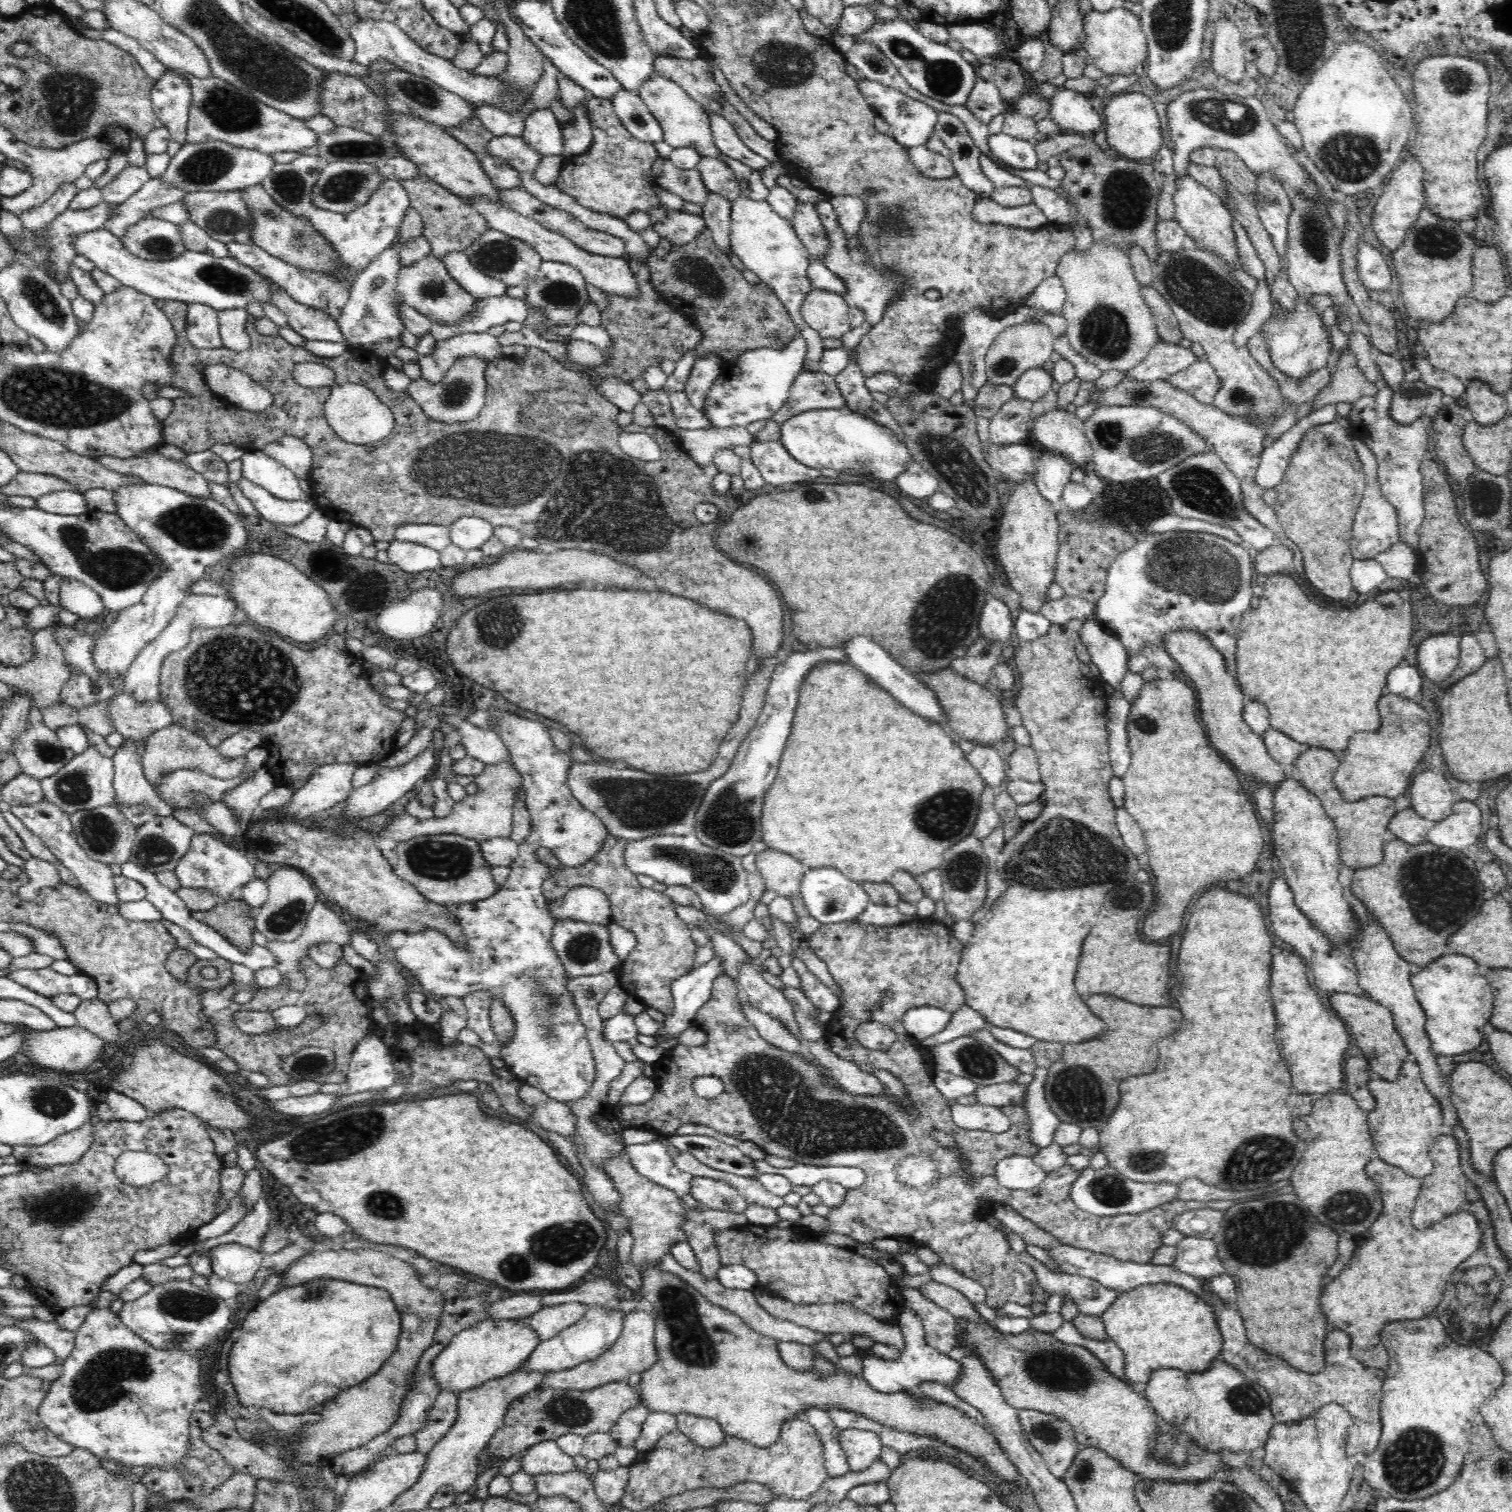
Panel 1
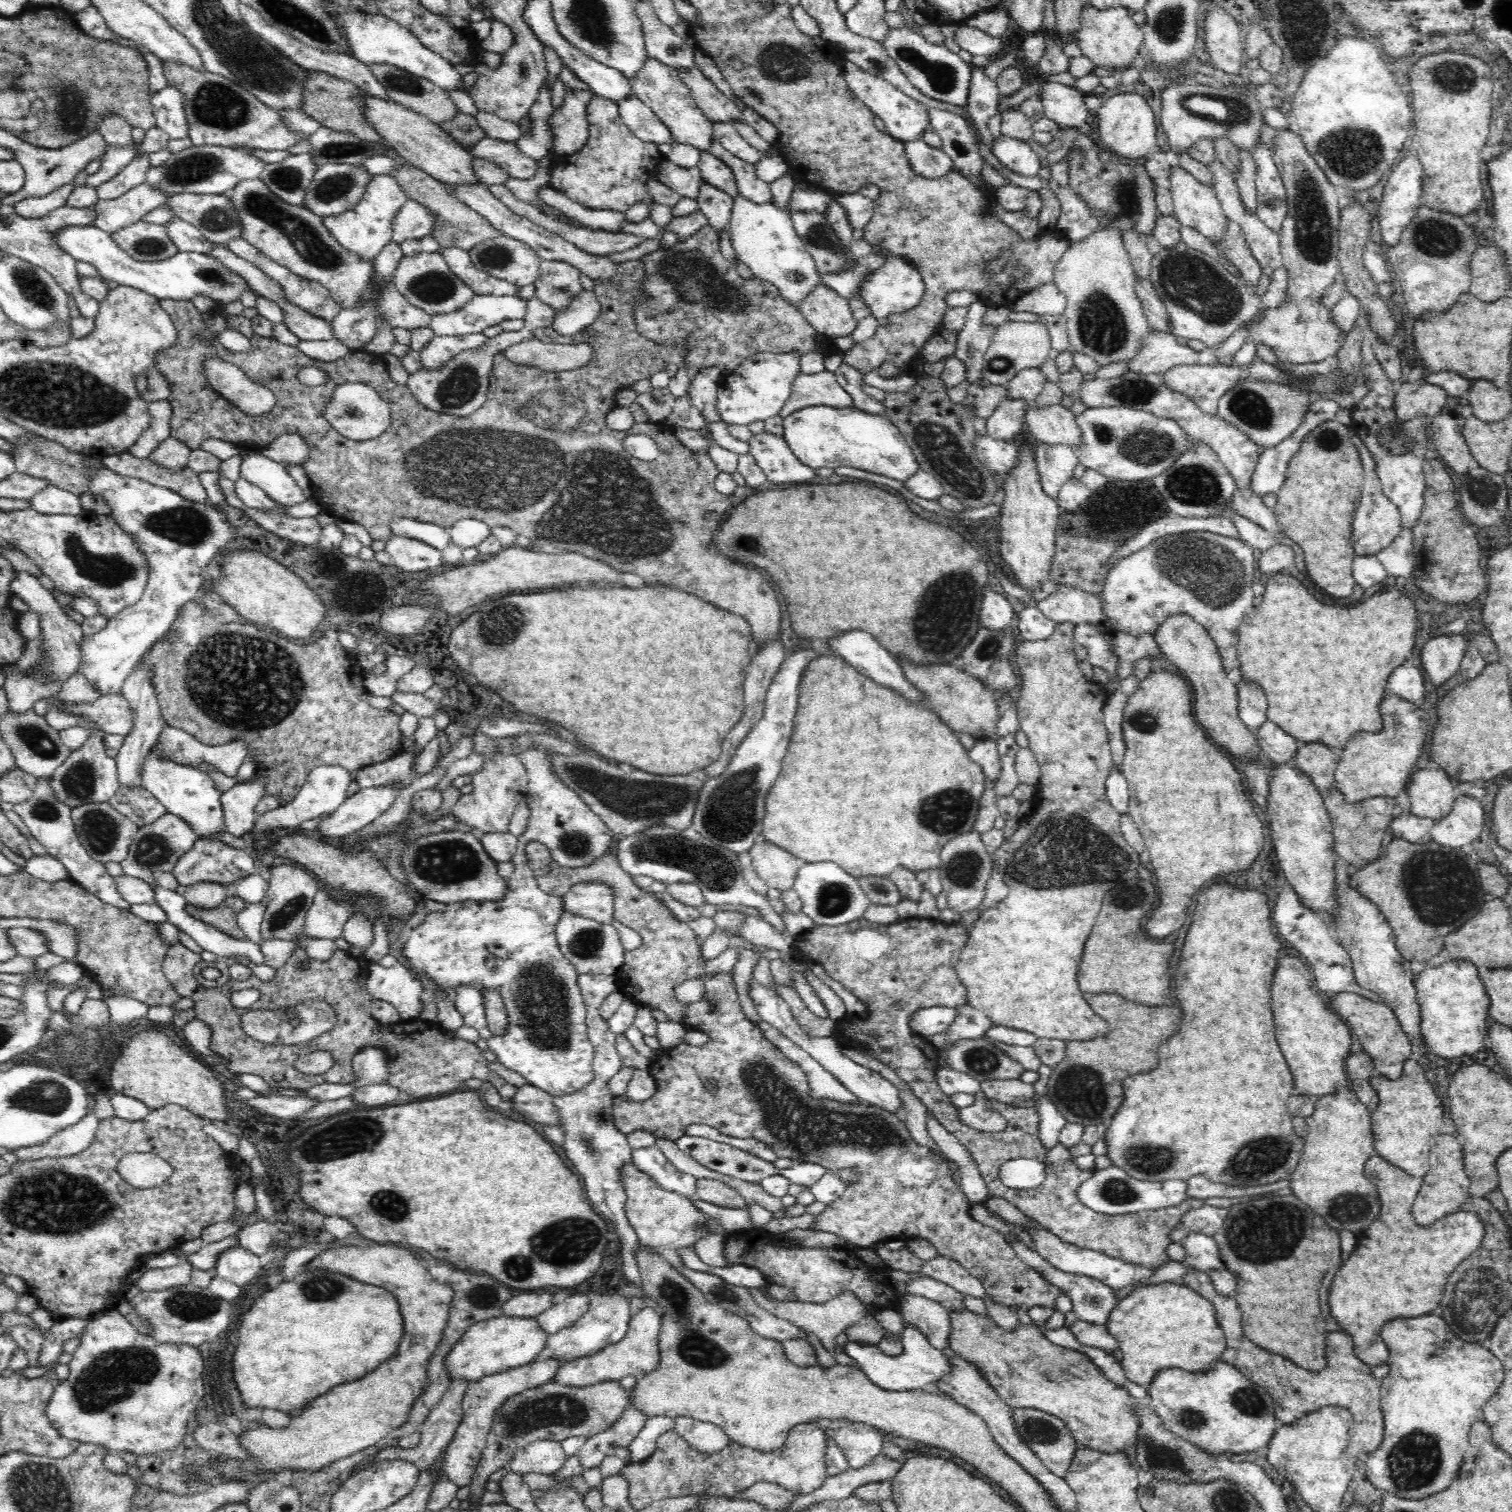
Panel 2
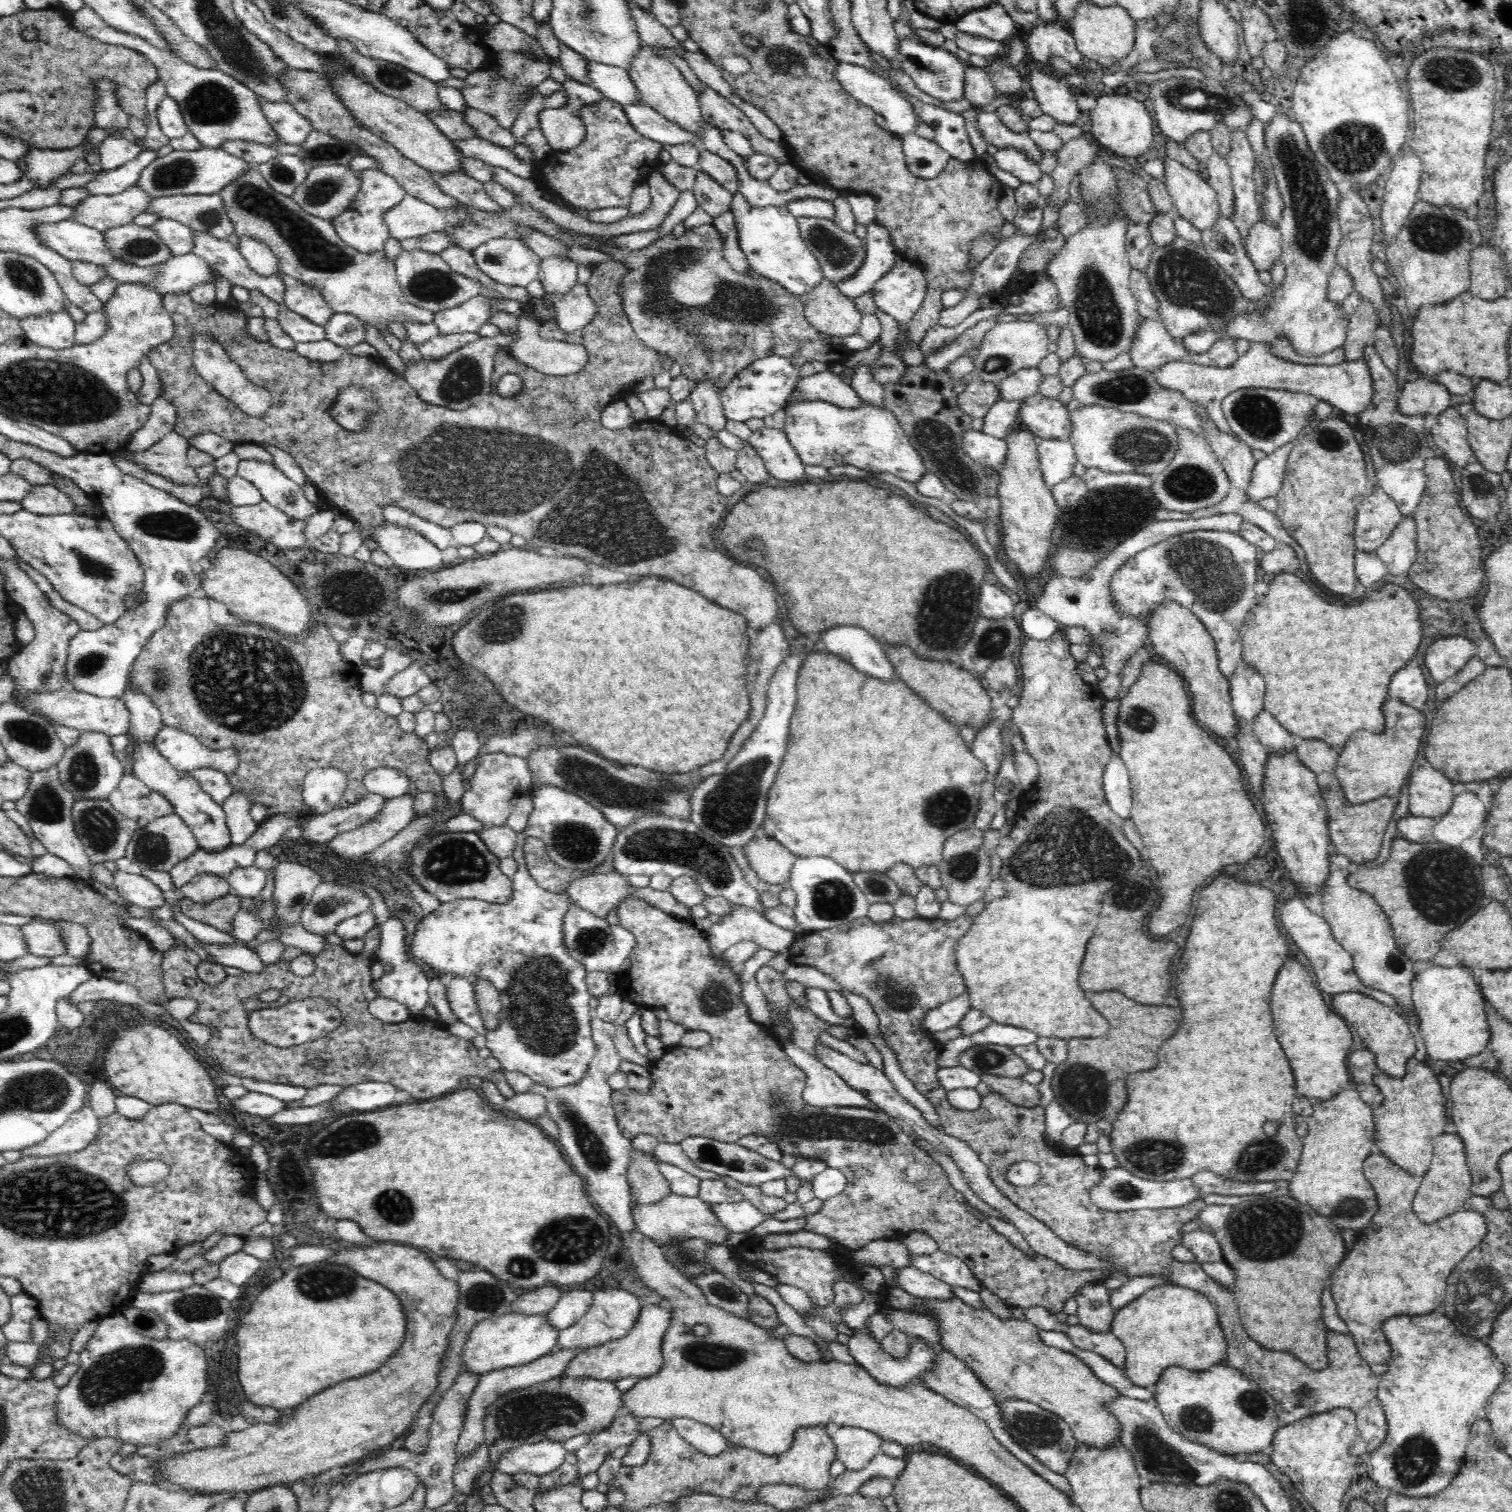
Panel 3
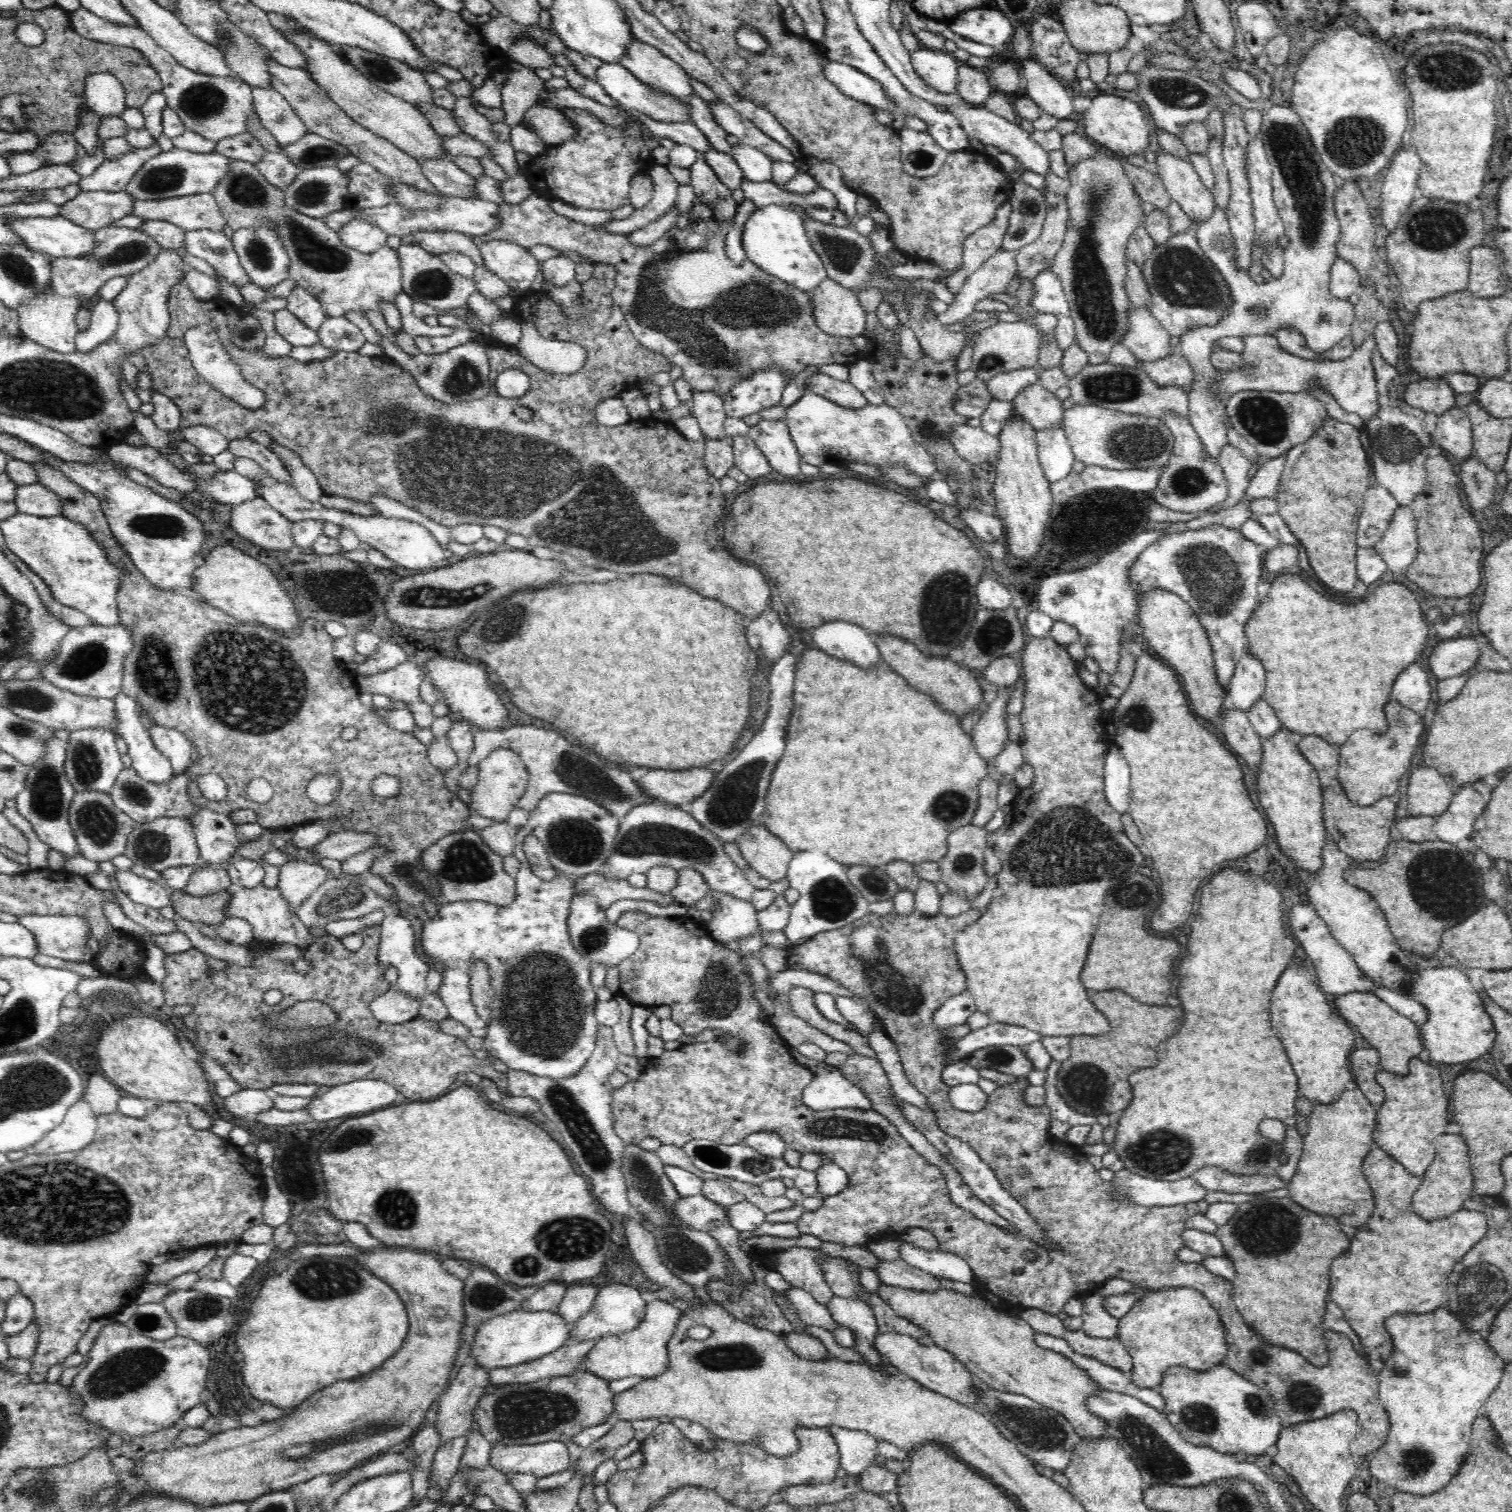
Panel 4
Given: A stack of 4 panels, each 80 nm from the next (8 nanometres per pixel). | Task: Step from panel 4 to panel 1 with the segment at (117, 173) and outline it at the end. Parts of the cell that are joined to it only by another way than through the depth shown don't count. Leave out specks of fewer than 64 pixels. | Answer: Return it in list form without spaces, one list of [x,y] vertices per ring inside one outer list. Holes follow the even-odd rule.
[[[129,165],[126,167],[118,177],[114,178],[110,184],[102,188],[103,202],[112,205],[120,205],[126,203],[128,198],[131,198],[134,194],[137,194],[138,190],[142,189],[142,186],[146,185],[146,182],[150,180],[147,168],[145,166],[138,167],[134,165]]]

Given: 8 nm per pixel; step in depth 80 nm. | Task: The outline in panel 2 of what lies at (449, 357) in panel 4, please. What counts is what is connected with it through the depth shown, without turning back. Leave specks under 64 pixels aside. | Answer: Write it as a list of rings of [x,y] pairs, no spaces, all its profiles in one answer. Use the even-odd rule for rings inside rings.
[[[535,297],[527,300],[527,308],[530,315],[525,319],[525,326],[518,332],[504,332],[495,338],[489,338],[488,342],[478,348],[478,350],[464,350],[457,354],[438,369],[420,368],[418,372],[410,375],[407,387],[412,391],[416,400],[422,406],[439,412],[440,414],[454,414],[457,416],[470,416],[478,410],[487,399],[487,390],[490,384],[489,378],[493,367],[493,358],[496,353],[502,353],[506,348],[510,348],[513,344],[520,344],[524,340],[532,340],[535,338],[535,332],[538,328],[547,328],[552,326],[554,317],[556,316],[554,309],[545,302]]]

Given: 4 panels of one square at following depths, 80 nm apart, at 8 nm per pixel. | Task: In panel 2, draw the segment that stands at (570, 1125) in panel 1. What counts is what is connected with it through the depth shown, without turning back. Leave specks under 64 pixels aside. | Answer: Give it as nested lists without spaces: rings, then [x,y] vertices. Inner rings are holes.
[[[526,1084],[518,1087],[514,1098],[512,1098],[512,1107],[518,1114],[543,1126],[560,1125],[560,1113],[554,1105],[553,1096],[545,1090]]]

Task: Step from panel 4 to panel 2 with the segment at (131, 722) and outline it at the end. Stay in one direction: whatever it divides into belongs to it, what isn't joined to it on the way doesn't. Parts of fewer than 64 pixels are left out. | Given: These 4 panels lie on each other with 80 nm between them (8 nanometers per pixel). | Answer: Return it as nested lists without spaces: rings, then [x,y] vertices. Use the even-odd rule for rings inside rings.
[[[150,752],[144,756],[142,786],[166,807],[168,813],[186,821],[196,831],[197,837],[215,839],[211,834],[226,831],[220,789],[214,785],[214,779],[206,771],[180,765],[172,760],[160,760],[156,753]]]

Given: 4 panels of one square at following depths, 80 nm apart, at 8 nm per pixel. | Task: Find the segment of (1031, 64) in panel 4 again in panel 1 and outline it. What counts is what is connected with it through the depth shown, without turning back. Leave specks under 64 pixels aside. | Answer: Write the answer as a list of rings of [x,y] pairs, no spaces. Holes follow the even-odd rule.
[[[1058,87],[1047,109],[1063,132],[1093,135],[1102,126],[1103,117],[1092,107],[1091,97],[1075,90]]]

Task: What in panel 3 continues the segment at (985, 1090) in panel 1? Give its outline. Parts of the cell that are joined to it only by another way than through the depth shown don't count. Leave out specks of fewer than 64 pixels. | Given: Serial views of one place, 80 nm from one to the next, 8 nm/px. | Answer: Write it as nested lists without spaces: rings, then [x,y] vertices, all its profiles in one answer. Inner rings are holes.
[[[980,1074],[991,1092],[998,1092],[1006,1100],[1024,1108],[1032,1108],[1041,1104],[1041,1094],[1038,1085],[1026,1082],[1023,1077],[1008,1079],[995,1074]]]

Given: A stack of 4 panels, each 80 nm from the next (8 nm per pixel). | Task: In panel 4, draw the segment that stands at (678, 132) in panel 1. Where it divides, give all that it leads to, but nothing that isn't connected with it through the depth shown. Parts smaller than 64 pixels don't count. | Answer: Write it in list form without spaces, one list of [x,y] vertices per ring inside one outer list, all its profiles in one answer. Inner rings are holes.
[[[634,38],[626,54],[622,54],[620,63],[640,82],[677,98],[685,106],[690,106],[694,90],[688,74],[659,48]]]

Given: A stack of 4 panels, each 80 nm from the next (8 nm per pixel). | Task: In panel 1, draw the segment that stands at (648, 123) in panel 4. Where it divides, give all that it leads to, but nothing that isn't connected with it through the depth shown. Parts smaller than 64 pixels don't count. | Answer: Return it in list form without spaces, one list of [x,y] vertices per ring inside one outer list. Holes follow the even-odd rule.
[[[622,89],[611,98],[611,103],[618,118],[634,138],[651,143],[663,140],[662,127],[638,93]]]

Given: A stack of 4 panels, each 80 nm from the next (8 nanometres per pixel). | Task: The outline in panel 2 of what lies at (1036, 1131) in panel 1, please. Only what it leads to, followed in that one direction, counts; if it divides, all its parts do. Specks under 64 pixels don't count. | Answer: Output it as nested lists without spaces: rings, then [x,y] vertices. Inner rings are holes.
[[[1040,1065],[1038,1080],[1032,1084],[1035,1092],[1034,1108],[1039,1114],[1039,1139],[1046,1149],[1059,1143],[1059,1132],[1067,1123],[1066,1118],[1058,1112],[1055,1104],[1048,1098],[1047,1084],[1051,1075],[1051,1066]]]

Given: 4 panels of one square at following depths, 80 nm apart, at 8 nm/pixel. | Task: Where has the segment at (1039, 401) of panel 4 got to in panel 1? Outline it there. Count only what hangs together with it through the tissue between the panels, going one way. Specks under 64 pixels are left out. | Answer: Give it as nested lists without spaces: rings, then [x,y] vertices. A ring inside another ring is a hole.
[[[1054,408],[1046,414],[1040,414],[1034,420],[1030,435],[1032,444],[1063,454],[1082,470],[1088,468],[1094,454],[1086,436],[1084,421],[1068,409]]]

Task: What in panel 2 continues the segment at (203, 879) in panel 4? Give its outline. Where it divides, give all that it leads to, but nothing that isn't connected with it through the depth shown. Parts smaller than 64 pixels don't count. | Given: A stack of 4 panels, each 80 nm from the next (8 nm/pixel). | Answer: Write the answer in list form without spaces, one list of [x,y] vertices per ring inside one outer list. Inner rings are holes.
[[[198,882],[190,886],[180,886],[175,890],[181,894],[187,904],[198,908],[216,908],[228,897],[236,896],[234,885],[224,886],[217,882]]]

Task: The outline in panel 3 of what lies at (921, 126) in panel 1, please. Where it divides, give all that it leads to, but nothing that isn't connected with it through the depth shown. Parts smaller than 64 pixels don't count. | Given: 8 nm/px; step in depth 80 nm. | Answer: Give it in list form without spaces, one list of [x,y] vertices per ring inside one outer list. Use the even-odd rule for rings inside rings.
[[[846,62],[838,63],[834,75],[836,75],[836,80],[844,87],[846,93],[884,117],[885,125],[883,129],[886,132],[902,137],[906,134],[912,134],[914,128],[918,126],[920,120],[918,120],[918,115],[916,115],[912,103],[898,89],[894,89],[892,83],[886,77],[882,77],[882,75],[878,75],[878,73],[860,65]]]

